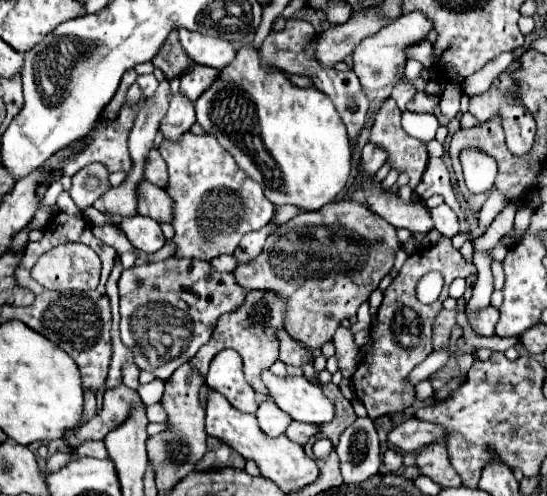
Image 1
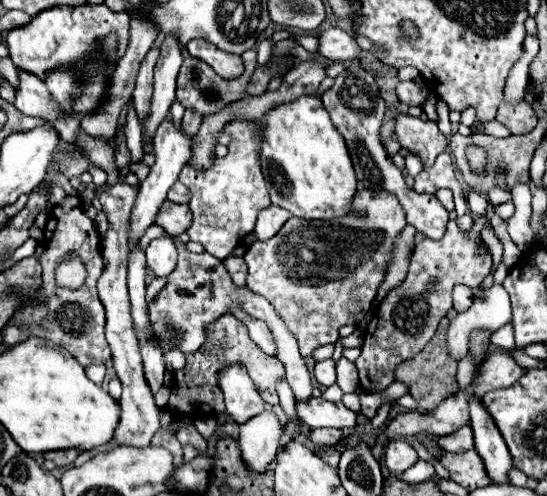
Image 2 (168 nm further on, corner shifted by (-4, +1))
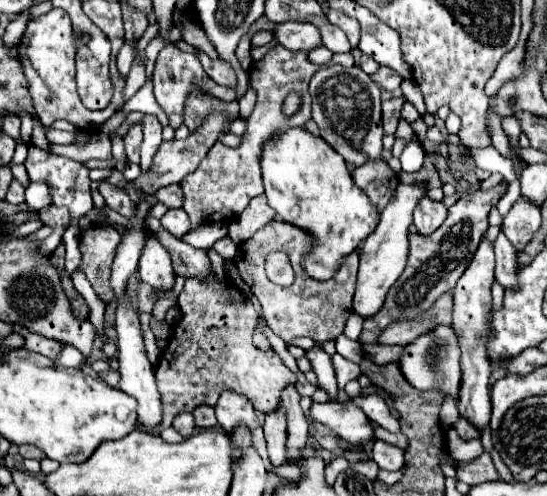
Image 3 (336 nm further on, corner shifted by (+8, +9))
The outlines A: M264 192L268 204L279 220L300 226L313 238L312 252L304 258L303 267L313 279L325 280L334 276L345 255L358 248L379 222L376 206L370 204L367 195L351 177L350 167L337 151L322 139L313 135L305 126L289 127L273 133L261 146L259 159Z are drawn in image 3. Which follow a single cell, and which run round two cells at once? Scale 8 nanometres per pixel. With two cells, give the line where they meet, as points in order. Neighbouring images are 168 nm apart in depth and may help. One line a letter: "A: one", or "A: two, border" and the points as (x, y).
A: one

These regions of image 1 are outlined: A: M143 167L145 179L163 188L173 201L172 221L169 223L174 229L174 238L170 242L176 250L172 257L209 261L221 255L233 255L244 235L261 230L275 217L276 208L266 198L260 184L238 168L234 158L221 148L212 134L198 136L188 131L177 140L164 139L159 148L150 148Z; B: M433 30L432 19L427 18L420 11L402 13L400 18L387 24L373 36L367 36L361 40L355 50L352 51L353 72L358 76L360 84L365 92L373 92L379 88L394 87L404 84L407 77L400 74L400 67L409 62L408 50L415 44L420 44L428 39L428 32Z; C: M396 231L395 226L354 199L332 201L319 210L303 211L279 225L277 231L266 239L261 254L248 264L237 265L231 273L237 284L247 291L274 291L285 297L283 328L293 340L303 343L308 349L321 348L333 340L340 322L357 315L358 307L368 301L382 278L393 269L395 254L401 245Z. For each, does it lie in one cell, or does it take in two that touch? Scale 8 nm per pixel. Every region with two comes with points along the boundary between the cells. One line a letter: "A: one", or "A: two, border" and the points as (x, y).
A: two, border (159, 148), (159, 153), (165, 161), (167, 171), (167, 182), (163, 188)
B: one
C: one

